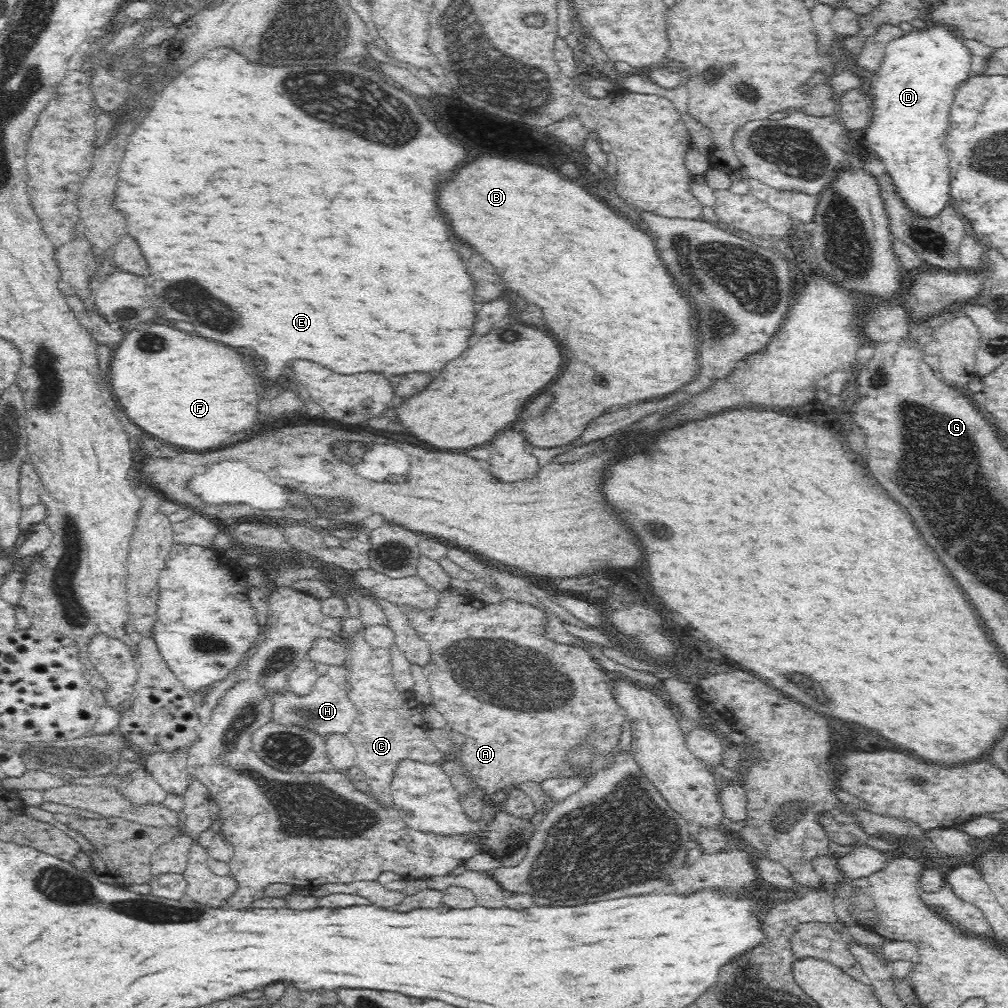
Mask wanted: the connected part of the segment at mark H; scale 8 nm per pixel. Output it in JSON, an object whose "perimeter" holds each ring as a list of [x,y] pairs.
{"perimeter":[[[330,666],[329,672],[324,676],[316,677],[313,690],[306,696],[296,697],[292,692],[287,691],[284,694],[273,694],[268,700],[272,702],[271,719],[280,724],[298,724],[302,728],[320,734],[324,739],[332,736],[346,737],[350,724],[356,718],[356,712],[352,701],[348,700],[345,690],[348,686],[348,675],[350,670],[341,666]]]}

